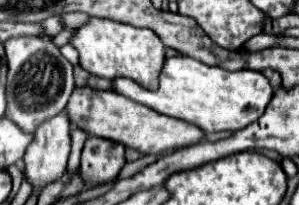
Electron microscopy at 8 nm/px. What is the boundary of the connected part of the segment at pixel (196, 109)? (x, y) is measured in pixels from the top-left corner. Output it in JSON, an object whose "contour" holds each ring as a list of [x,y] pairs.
{"contour":[[[184,55],[166,59],[160,73],[160,87],[156,91],[148,91],[130,79],[114,79],[114,91],[154,109],[156,113],[196,125],[206,135],[218,131],[234,133],[258,121],[274,95],[268,79],[260,71],[250,71],[250,69],[224,71],[220,67],[210,67],[202,61]]]}

